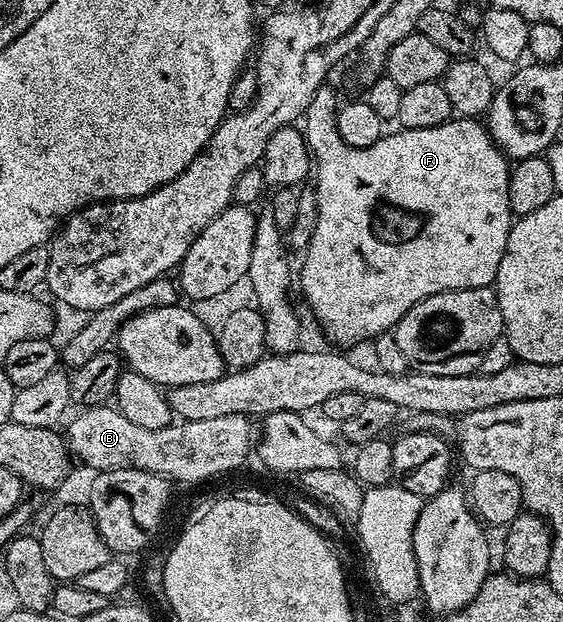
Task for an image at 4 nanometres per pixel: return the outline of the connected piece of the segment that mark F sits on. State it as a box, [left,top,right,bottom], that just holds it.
[297,83,513,345]

